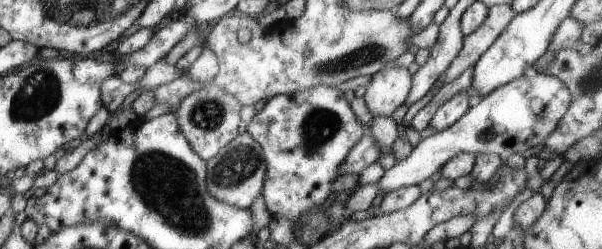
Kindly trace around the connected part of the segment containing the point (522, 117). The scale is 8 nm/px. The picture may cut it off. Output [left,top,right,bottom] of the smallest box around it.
[377,73,570,193]

